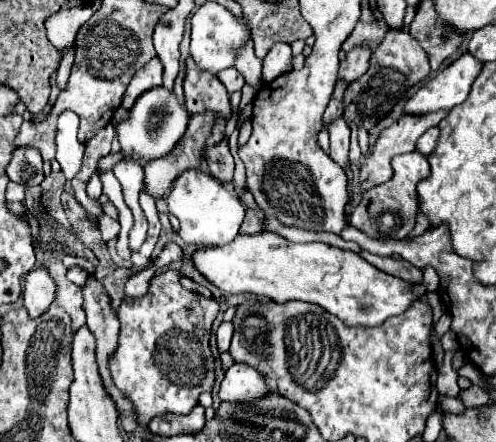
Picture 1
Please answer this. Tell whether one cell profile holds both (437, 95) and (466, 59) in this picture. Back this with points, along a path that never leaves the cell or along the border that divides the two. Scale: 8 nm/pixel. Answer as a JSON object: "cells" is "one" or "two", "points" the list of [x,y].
{"cells":"one","points":[[454,75]]}

